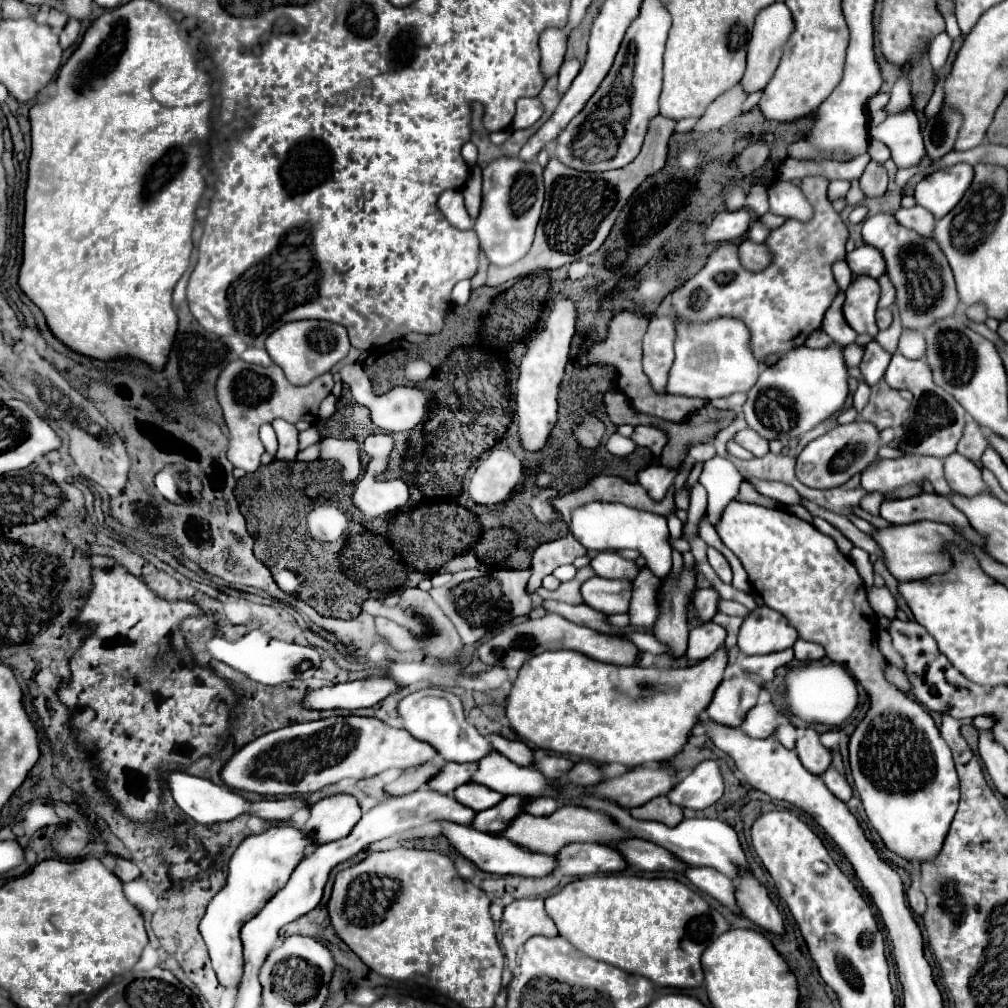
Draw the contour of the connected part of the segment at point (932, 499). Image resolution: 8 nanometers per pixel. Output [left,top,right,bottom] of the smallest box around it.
[880,494,968,526]

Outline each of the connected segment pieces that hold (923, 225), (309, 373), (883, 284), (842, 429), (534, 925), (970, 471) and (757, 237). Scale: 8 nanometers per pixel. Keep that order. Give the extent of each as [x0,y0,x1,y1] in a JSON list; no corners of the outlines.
[[894,204,936,236],[266,320,350,386],[878,274,896,308],[796,422,880,488],[500,898,556,962],[944,452,988,498],[748,220,770,242]]

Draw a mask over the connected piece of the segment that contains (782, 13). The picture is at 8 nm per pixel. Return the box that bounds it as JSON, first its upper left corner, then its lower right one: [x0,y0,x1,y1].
[740,2,794,92]

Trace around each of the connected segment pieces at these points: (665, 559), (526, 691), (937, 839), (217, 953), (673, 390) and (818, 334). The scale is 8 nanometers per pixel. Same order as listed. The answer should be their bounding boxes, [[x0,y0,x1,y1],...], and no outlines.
[[572,502,672,580],[506,646,728,766],[716,500,958,862],[200,826,314,988],[668,318,762,398],[806,330,834,348]]

